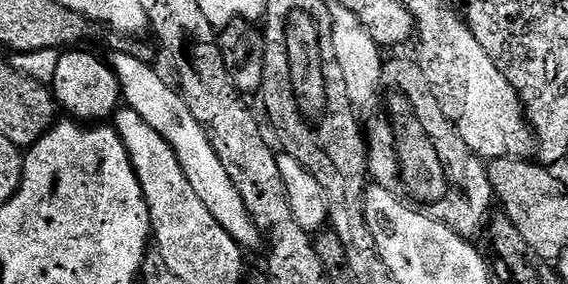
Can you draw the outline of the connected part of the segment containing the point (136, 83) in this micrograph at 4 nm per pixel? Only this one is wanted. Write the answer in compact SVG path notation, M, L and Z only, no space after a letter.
M117 51L111 59L111 66L117 75L118 85L121 87L120 98L124 106L129 107L155 133L159 133L171 145L187 181L191 181L191 189L195 189L199 201L207 205L207 213L219 221L219 225L228 233L235 242L240 243L242 248L249 249L257 242L262 242L262 232L258 231L249 216L249 210L243 205L243 197L239 197L239 189L231 185L231 177L227 177L227 169L223 169L223 161L219 161L219 153L211 145L203 125L195 121L195 113L187 109L187 101L182 97L180 90L172 82L169 83L156 71L153 63L139 61L139 57L131 57L127 53Z

